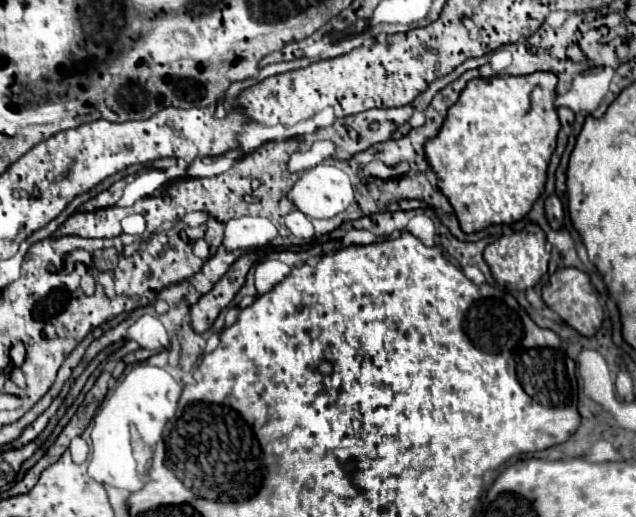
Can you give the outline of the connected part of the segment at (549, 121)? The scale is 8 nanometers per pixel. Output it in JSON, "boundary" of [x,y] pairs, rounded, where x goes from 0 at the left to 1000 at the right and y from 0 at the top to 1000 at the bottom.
{"boundary":[[[855,137],[821,149],[789,145],[770,153],[742,153],[723,180],[720,195],[704,211],[689,261],[670,273],[670,311],[686,335],[689,366],[708,389],[730,451],[745,451],[780,431],[802,435],[824,424],[836,404],[836,393],[855,369],[858,323],[874,284],[874,261],[881,250],[871,211],[874,157],[877,153],[871,145]]]}

